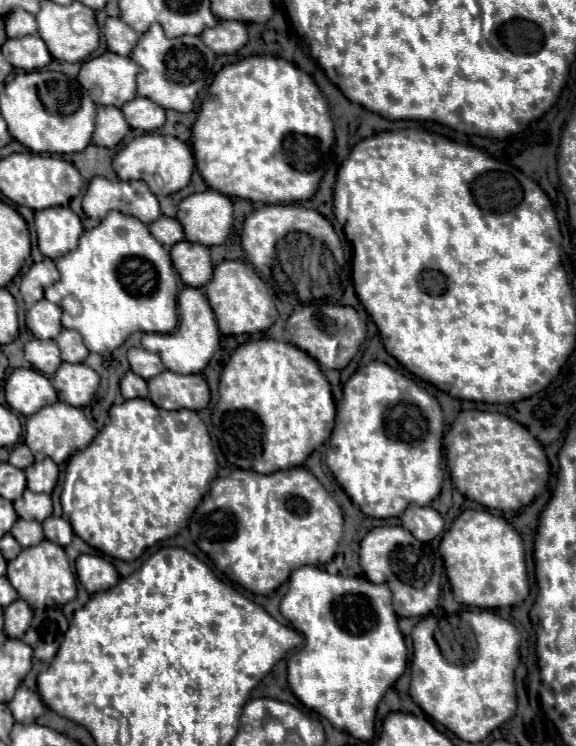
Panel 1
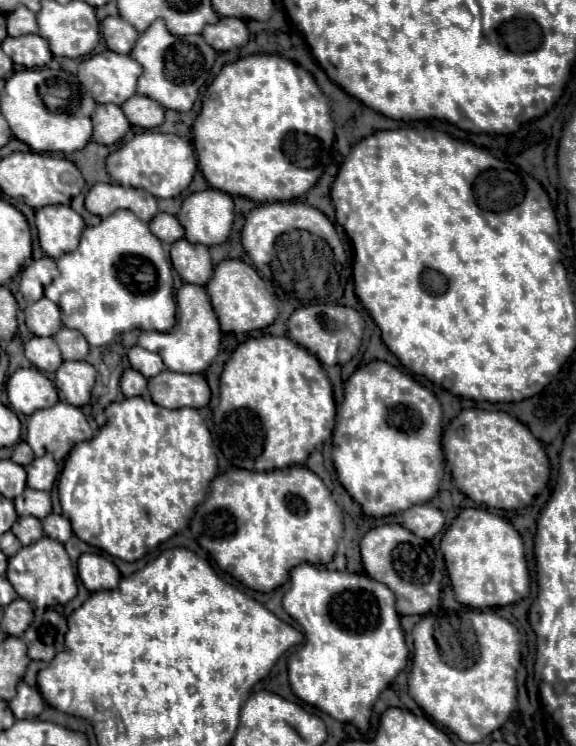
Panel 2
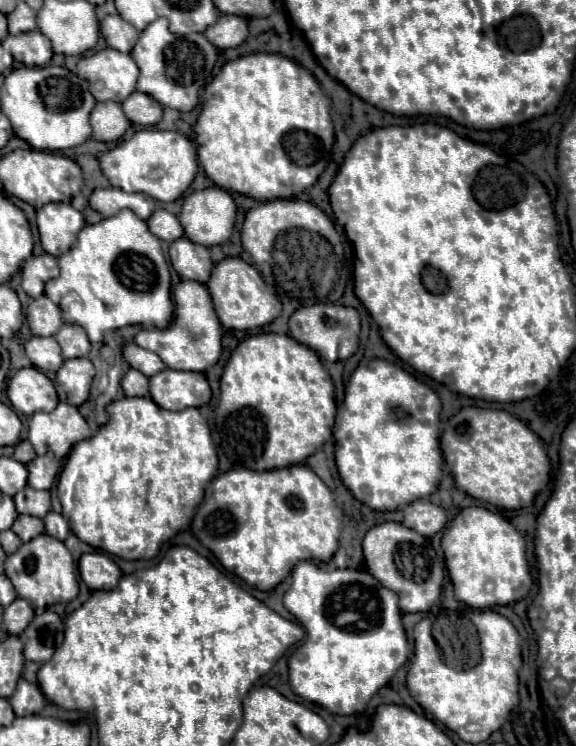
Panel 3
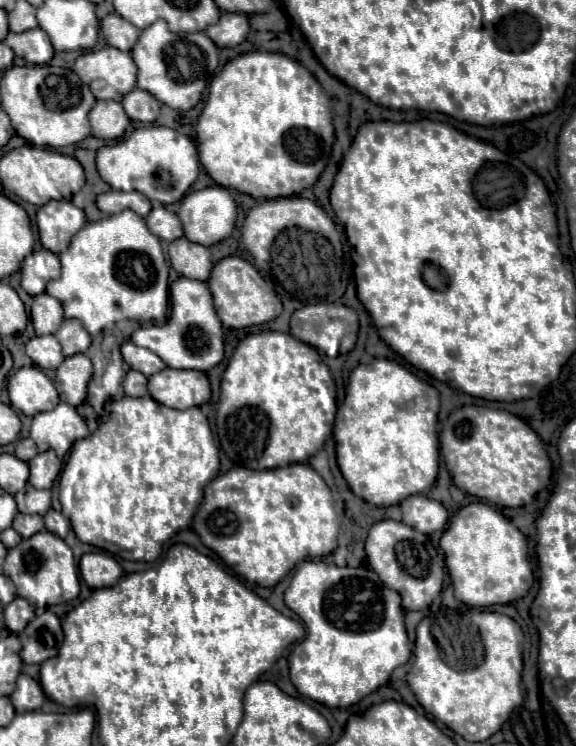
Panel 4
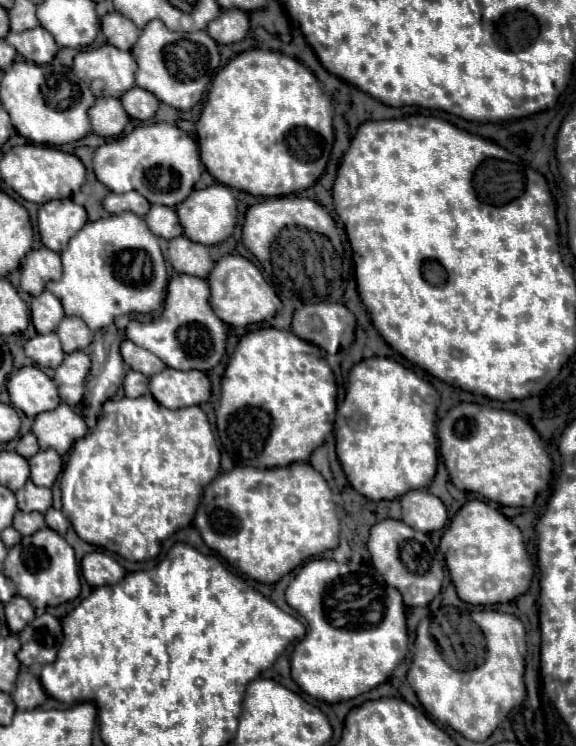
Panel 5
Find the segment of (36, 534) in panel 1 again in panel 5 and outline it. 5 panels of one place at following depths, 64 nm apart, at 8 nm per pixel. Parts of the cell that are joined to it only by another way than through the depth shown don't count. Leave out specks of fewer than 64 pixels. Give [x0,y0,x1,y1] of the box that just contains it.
[12,512,46,536]

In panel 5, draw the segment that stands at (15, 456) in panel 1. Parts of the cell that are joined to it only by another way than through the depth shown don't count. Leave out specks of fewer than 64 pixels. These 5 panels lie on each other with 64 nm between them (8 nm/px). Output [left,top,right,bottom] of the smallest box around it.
[16,432,40,458]

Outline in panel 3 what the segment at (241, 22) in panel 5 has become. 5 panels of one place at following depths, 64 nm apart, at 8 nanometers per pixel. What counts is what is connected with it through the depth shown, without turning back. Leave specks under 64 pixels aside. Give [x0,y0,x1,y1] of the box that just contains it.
[204,16,248,48]

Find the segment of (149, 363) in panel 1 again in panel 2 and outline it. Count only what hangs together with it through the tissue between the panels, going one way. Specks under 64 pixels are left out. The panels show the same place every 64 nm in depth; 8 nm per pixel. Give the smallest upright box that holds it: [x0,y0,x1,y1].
[128,346,166,378]

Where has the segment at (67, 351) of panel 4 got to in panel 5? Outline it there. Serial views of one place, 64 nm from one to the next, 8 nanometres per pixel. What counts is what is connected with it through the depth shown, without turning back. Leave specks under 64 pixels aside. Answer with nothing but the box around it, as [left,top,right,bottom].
[56,316,92,354]

